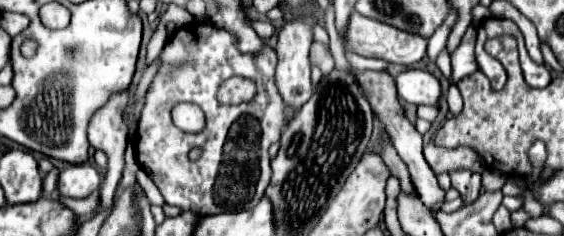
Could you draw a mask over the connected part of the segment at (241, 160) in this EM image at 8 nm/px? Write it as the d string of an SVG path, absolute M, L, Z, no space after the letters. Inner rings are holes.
M193 24L177 30L171 40L165 44L161 54L161 68L149 86L147 104L141 114L139 130L137 130L137 160L139 166L149 174L155 186L161 190L163 198L171 206L179 206L181 210L197 212L199 216L207 214L223 214L237 210L253 210L265 194L265 188L271 180L269 166L269 146L279 140L281 128L285 126L285 104L275 86L275 50L265 46L263 56L247 56L235 52L235 38L229 32L211 28L209 24ZM231 76L243 76L255 82L257 96L249 100L249 104L239 106L223 106L217 102L217 88ZM177 102L193 102L199 104L205 112L207 126L199 134L189 134L179 130L171 122L171 108ZM201 146L203 156L199 160L189 160L189 150Z

